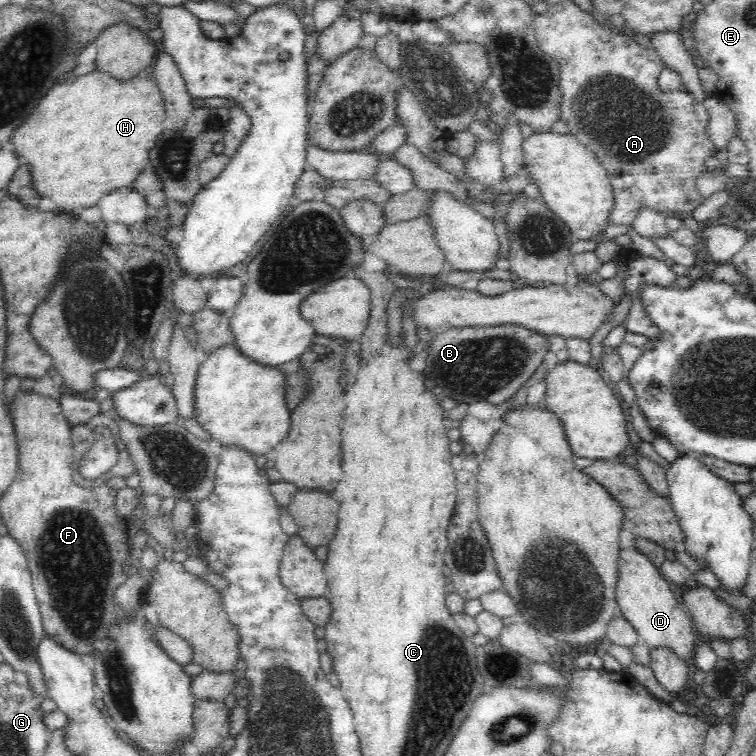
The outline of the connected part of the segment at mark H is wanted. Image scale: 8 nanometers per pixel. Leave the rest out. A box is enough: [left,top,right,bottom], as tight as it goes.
[9,70,166,212]

